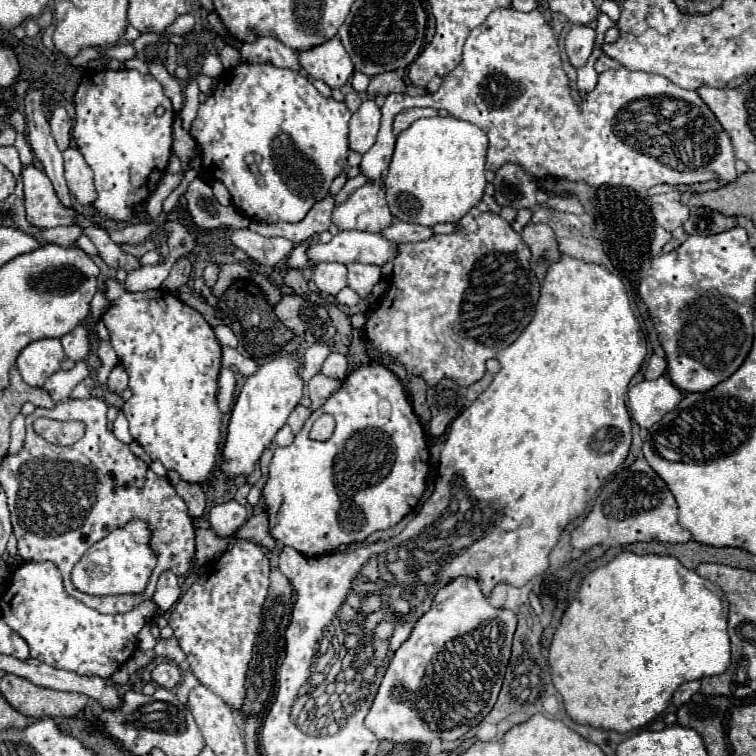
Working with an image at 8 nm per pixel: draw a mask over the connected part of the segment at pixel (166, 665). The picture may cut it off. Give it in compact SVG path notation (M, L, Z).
M162 662L158 664L154 670L152 670L152 680L158 684L158 686L164 686L168 690L176 688L178 680L180 680L180 670L176 668L176 664L172 662Z

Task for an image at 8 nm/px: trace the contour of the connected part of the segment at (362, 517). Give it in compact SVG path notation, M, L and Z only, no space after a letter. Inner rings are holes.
M366 364L356 368L336 390L326 404L312 412L296 440L286 448L276 448L270 462L268 482L262 496L268 512L268 528L274 540L298 550L304 556L316 556L334 550L340 544L364 542L376 530L386 530L398 524L416 506L426 488L428 446L424 430L414 414L404 386L386 366ZM320 414L332 414L336 420L334 436L328 442L308 438L310 426Z

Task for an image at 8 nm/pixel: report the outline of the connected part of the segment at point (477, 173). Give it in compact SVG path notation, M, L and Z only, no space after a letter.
M454 116L416 120L398 136L384 180L386 202L392 216L422 226L458 222L484 196L486 150L488 136L466 120Z

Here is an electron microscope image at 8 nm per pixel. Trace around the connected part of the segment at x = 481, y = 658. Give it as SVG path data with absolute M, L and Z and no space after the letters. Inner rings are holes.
M452 580L448 586L440 588L430 612L418 620L410 638L396 650L370 712L364 718L364 726L380 740L392 742L432 742L434 738L456 740L464 736L488 716L496 702L508 666L514 630L516 614L490 606L476 580Z

